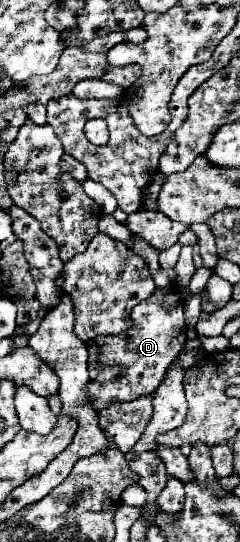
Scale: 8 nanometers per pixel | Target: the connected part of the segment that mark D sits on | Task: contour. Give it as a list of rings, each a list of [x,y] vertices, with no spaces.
[[[155,289],[155,293],[147,301],[135,305],[131,317],[135,317],[135,323],[125,333],[95,339],[101,347],[101,363],[117,363],[123,367],[123,377],[119,381],[105,385],[91,381],[89,399],[95,409],[103,409],[113,401],[131,401],[151,395],[163,381],[167,367],[183,349],[183,333],[187,333],[187,327],[183,325],[183,299],[177,289]]]

